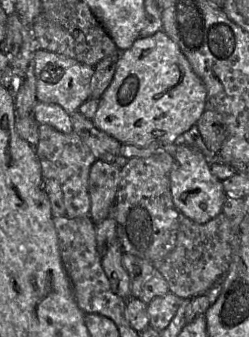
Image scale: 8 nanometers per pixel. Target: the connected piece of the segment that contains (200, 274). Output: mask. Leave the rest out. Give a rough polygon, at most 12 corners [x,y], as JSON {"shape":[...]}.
{"shape":[[182,213],[173,249],[152,262],[169,292],[207,294],[232,261],[224,213]]}

